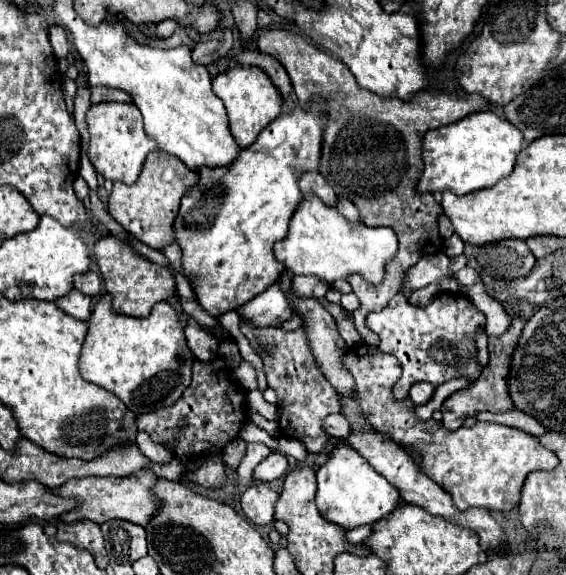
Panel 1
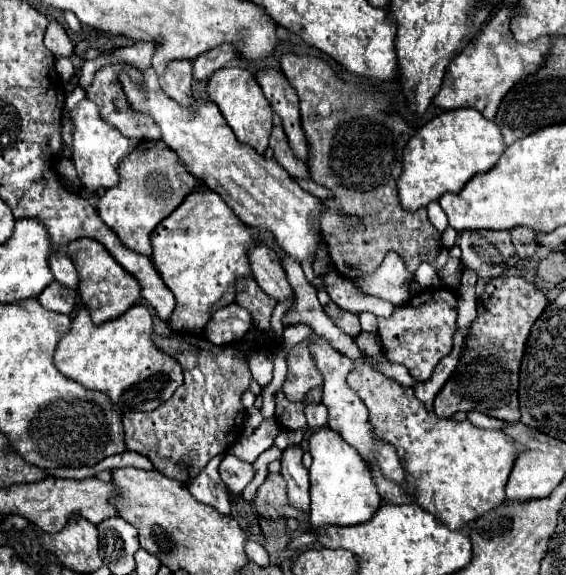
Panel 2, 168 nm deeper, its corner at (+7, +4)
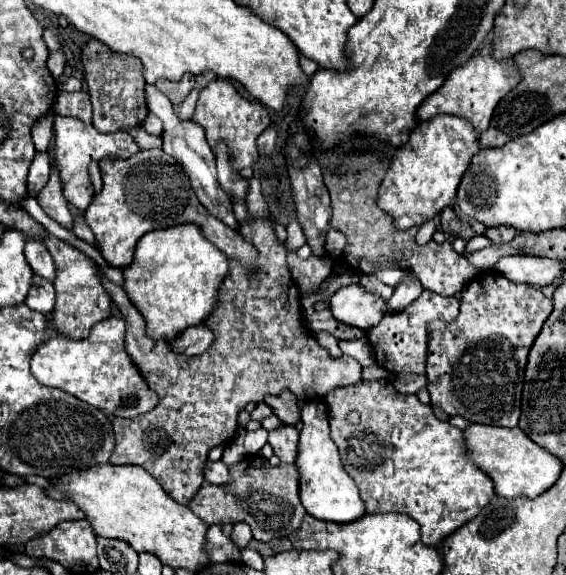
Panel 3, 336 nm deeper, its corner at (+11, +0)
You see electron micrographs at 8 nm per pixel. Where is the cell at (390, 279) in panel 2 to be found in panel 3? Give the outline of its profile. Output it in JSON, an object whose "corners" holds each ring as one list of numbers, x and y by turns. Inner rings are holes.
{"corners":[[359,285,339,289,329,299,329,309,337,321,359,329,371,329,385,315,383,301]]}

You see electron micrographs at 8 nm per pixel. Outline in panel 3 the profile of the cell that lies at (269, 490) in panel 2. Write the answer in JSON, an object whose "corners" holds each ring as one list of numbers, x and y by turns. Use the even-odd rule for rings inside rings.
{"corners":[[259,453,245,455,239,463,229,467,229,481,225,485,203,483,197,495,189,501,189,509,205,525,225,523,247,523,253,531,253,539,269,543,283,539,291,531,297,531,305,517,305,507,299,501,299,473,291,463,271,467]]}

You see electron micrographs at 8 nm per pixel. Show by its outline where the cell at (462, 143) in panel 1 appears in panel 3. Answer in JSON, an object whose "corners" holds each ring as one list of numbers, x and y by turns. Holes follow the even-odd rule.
{"corners":[[435,115,413,129,407,145,395,151,377,197,377,205,391,215,395,229,407,231,411,227,421,227,441,213,443,207,455,203,457,185,471,157,479,151,477,139,479,135,473,131,471,123,453,115]]}

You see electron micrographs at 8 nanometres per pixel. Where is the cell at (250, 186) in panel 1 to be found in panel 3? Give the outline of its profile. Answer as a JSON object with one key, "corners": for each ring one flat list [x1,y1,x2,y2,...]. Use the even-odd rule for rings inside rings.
{"corners":[[177,225,169,229,149,231,137,241,133,263,127,269,123,269,123,289,131,303,137,307,137,311,143,315,147,335,153,341,171,341,187,327,201,325,209,317,217,301,217,287,225,279,227,269,227,255,219,251,213,243,209,243,201,235,197,225]]}

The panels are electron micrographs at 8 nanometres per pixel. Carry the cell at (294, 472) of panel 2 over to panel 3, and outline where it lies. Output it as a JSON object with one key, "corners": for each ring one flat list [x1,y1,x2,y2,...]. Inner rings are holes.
{"corners":[[281,425,269,431,269,445,283,463,293,463,297,457,299,431,293,425]]}

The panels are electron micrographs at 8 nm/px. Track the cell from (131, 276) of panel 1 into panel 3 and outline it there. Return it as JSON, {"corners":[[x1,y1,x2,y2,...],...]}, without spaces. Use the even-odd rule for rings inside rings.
{"corners":[[47,233,43,237,43,243,55,261,55,281,53,281,53,285,55,285,55,309,51,313,51,317,53,317,51,325,63,337,85,339,89,335,91,327,95,323,103,321,105,317,109,317,109,313,111,313,111,299,99,281,97,265,85,253,81,253,73,245,57,239,51,233]]}

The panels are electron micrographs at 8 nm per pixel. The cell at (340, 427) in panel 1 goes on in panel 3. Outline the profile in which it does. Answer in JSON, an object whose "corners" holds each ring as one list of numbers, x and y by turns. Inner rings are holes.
{"corners":[[283,391,279,396,267,395,264,402,273,409,273,415,277,415,287,425,295,425,301,419,297,397,291,391]]}

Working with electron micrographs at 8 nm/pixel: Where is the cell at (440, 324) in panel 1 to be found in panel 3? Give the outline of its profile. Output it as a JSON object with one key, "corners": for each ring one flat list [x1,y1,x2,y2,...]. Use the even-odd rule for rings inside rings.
{"corners":[[423,291,409,307,401,311,387,311,381,323,367,331,377,363,391,373,425,373,427,359,427,323,433,319,451,319,459,315,459,301,455,297,441,297,433,291]]}

